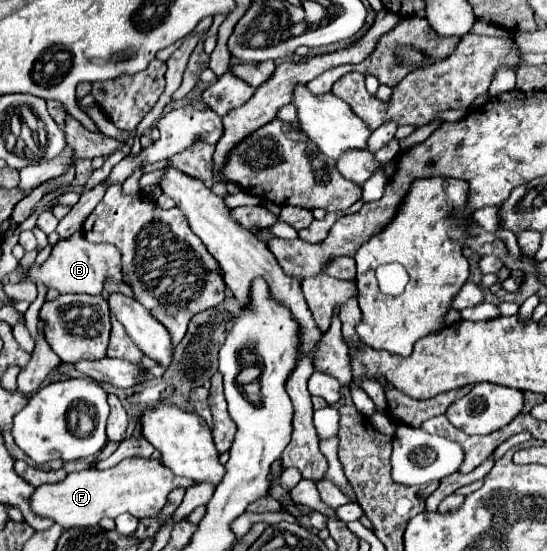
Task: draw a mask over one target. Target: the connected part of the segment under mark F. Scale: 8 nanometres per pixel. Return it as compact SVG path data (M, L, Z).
M133 456L125 458L109 470L89 468L81 472L71 472L59 484L39 486L31 498L31 508L43 518L53 518L63 528L95 526L101 518L117 518L123 512L129 512L141 520L157 516L167 502L167 494L173 488L187 490L191 486L195 486L195 480L175 476L167 466L163 466L161 460Z

